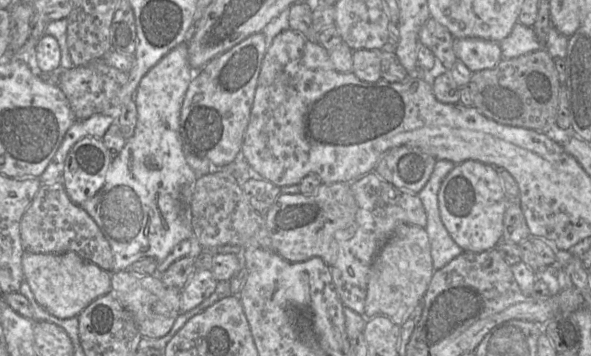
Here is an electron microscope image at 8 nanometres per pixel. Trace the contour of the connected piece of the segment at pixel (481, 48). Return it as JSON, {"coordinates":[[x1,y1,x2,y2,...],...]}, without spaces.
{"coordinates":[[454,38,453,49,472,73,492,69,502,59,500,44,481,38]]}

